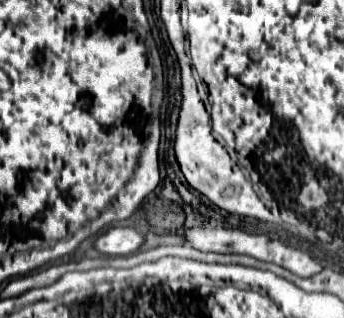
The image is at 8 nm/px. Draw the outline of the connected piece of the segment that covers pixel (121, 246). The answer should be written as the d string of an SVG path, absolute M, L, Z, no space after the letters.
M117 226L117 228L109 228L109 232L99 236L95 242L95 248L101 254L127 256L137 252L143 244L145 244L145 234L141 234L137 228Z

